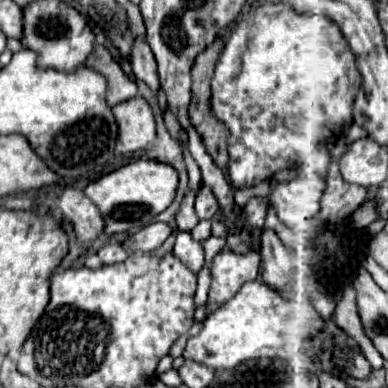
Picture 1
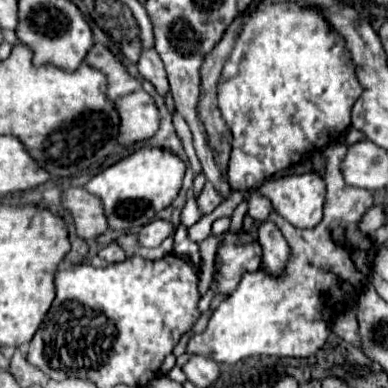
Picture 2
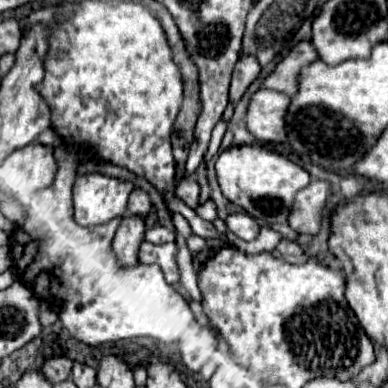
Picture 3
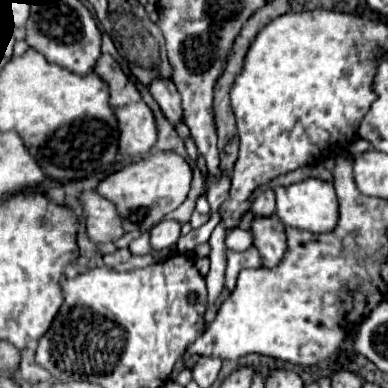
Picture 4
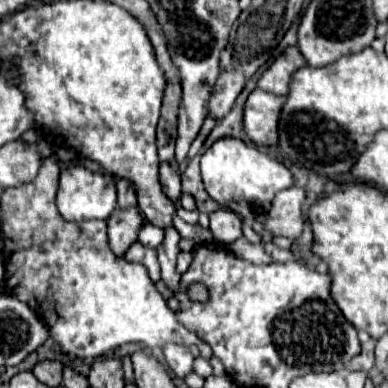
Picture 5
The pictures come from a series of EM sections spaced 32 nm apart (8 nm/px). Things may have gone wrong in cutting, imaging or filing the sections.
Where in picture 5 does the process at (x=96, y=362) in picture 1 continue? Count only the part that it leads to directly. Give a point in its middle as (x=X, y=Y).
(x=268, y=323)

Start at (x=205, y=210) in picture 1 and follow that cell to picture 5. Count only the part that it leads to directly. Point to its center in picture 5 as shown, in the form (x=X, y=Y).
(x=171, y=185)

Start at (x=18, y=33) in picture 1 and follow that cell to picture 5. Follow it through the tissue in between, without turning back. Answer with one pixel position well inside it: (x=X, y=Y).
(x=385, y=0)

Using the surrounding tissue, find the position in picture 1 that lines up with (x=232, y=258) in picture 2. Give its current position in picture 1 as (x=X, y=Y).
(x=232, y=266)

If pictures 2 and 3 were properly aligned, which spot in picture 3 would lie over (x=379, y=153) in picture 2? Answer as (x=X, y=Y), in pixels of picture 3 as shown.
(x=21, y=156)

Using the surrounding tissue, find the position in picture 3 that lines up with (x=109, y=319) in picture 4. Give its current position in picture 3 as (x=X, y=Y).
(x=300, y=311)

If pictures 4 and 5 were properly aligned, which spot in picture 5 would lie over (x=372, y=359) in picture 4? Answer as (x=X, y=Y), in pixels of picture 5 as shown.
(x=26, y=352)

